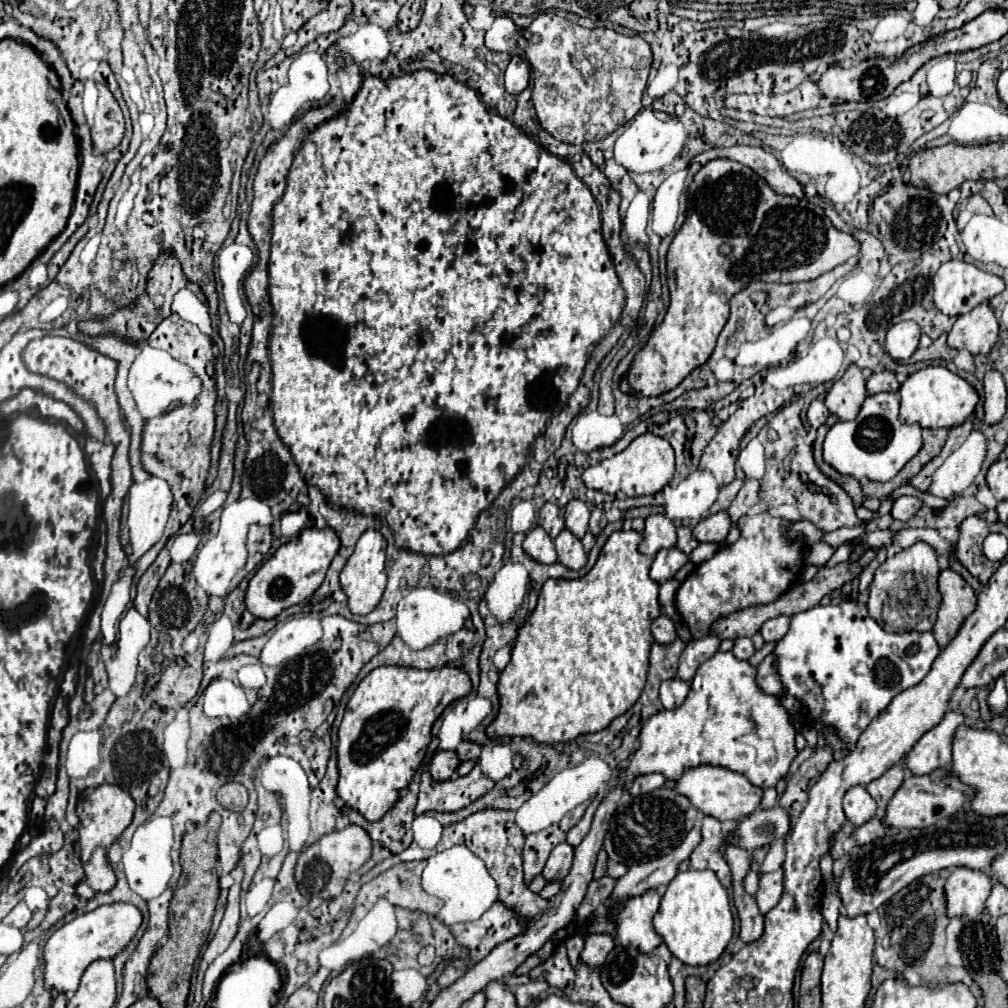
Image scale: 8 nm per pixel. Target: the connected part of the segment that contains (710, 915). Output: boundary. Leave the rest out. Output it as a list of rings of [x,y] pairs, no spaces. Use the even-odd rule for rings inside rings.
[[[712,870],[678,872],[662,896],[660,910],[654,916],[654,928],[670,948],[672,956],[688,966],[706,966],[720,958],[734,934],[734,916],[730,912],[728,892]]]

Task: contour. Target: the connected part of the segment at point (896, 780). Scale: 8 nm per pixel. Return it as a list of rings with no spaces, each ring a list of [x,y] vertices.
[[[896,764],[896,766],[892,766],[886,774],[882,774],[878,780],[870,782],[870,784],[866,786],[866,790],[868,790],[868,794],[876,800],[878,808],[880,808],[880,810],[886,810],[892,794],[900,788],[900,782],[904,782],[904,772],[902,772],[902,766]]]

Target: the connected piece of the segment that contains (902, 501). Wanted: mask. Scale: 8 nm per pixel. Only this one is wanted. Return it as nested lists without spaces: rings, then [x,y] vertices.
[[[900,496],[892,506],[892,518],[908,522],[922,508],[922,500],[916,496]]]

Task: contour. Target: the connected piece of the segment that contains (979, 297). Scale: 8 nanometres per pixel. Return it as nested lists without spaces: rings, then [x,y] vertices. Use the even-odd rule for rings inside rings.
[[[962,260],[944,262],[938,268],[938,272],[934,274],[932,282],[934,282],[934,304],[942,314],[948,314],[948,316],[966,314],[968,310],[980,306],[982,302],[988,302],[994,296],[1002,294],[1002,290],[1004,290],[1004,280],[1002,278],[998,278],[994,274],[988,274],[988,272],[982,272],[974,264],[966,264]]]

